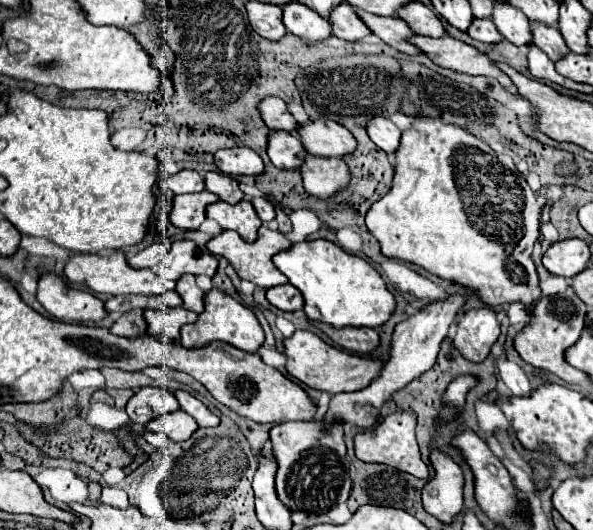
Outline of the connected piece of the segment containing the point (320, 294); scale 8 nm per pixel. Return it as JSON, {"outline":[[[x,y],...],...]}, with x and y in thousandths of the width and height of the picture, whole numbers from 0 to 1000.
{"outline":[[[548,449],[491,460],[487,472],[460,483],[460,498],[487,525],[497,543],[508,547],[514,562],[511,585],[524,604],[541,604],[562,611],[565,619],[639,619],[656,604],[666,581],[666,562],[653,547],[639,513],[619,491],[585,479],[575,464]]]}

